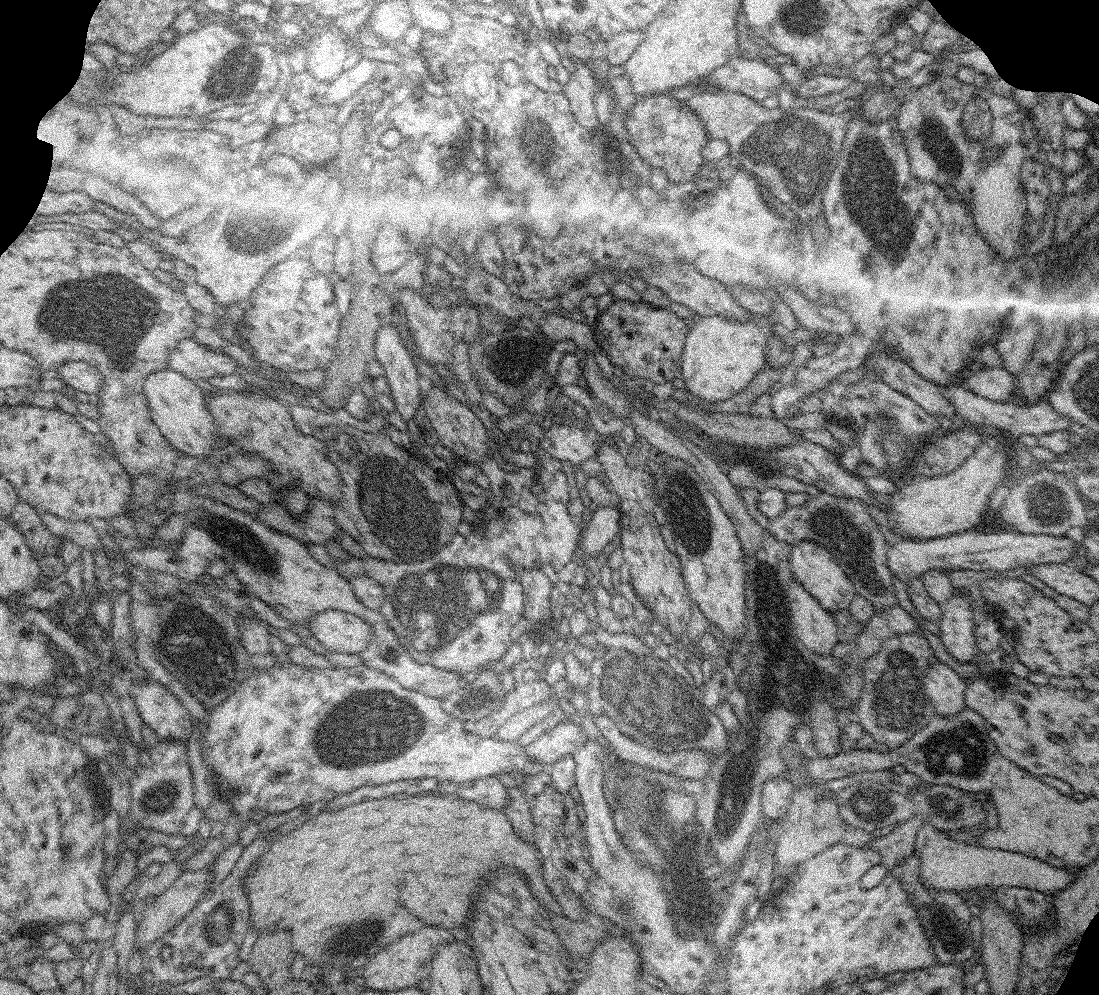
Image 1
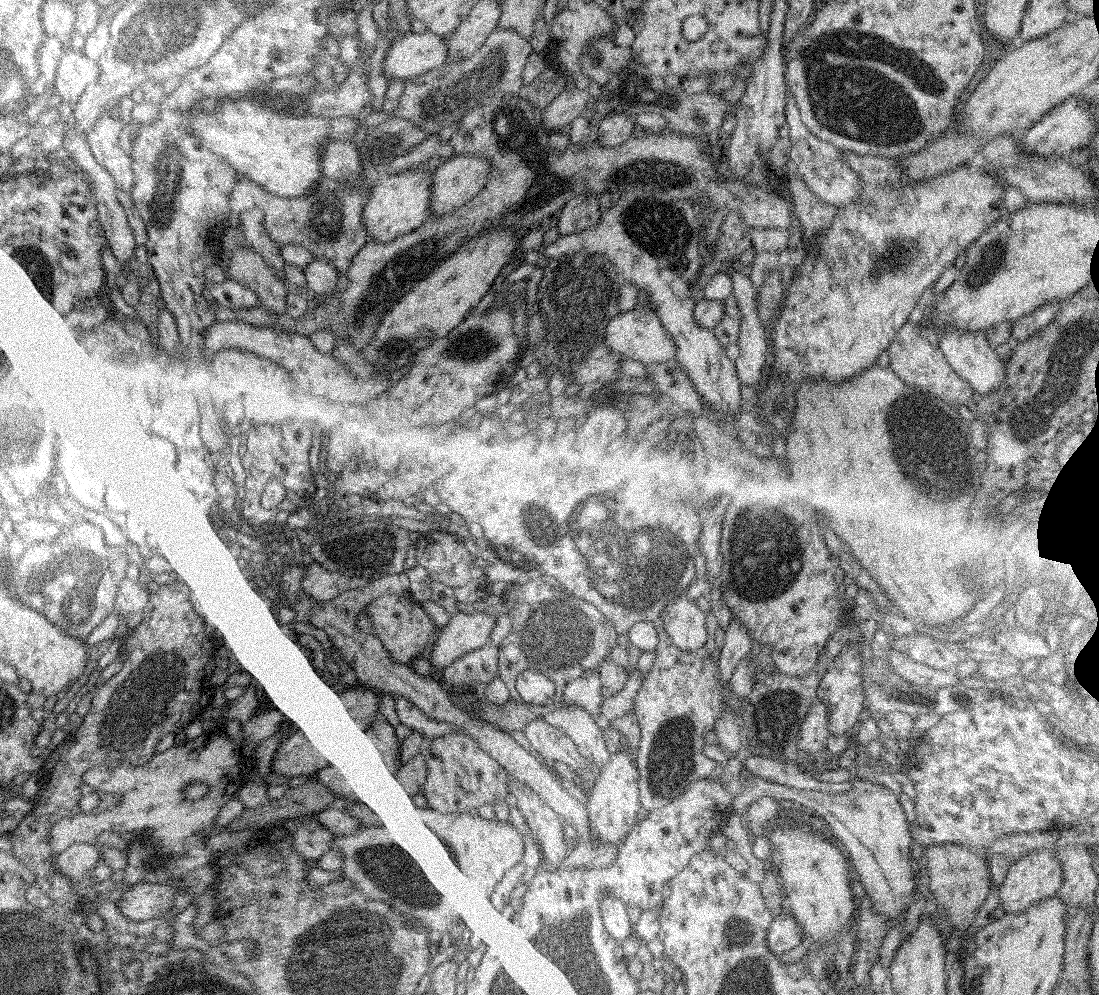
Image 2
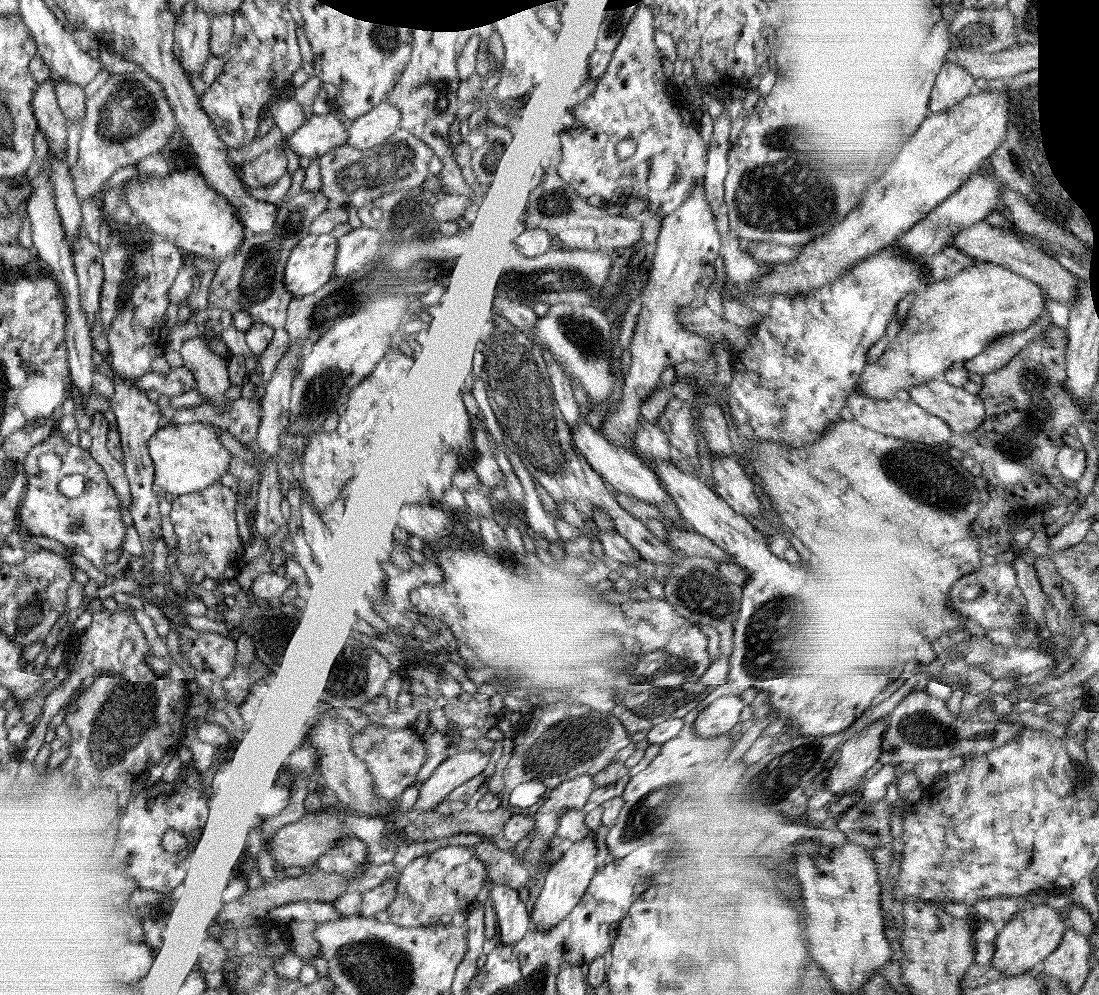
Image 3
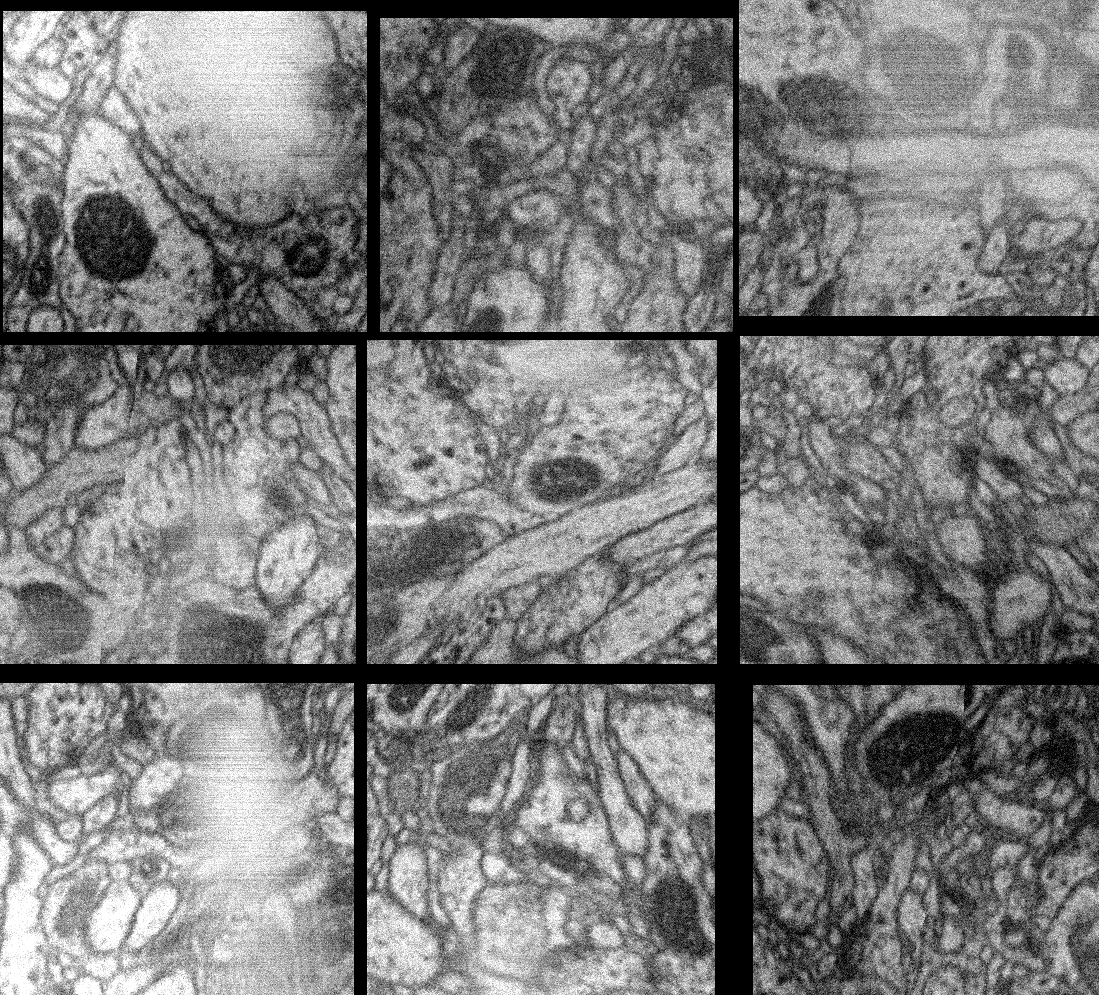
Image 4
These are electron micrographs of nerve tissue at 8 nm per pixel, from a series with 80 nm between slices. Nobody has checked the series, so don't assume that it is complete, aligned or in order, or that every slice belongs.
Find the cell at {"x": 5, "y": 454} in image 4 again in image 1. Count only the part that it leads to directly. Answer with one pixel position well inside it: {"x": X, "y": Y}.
{"x": 389, "y": 253}

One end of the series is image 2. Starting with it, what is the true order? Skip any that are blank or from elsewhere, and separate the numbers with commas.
2, 3, 1, 4

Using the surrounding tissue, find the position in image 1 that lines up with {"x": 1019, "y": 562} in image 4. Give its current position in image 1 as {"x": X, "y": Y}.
{"x": 352, "y": 51}

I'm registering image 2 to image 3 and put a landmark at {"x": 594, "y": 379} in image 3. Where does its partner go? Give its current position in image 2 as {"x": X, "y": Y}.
{"x": 667, "y": 269}

